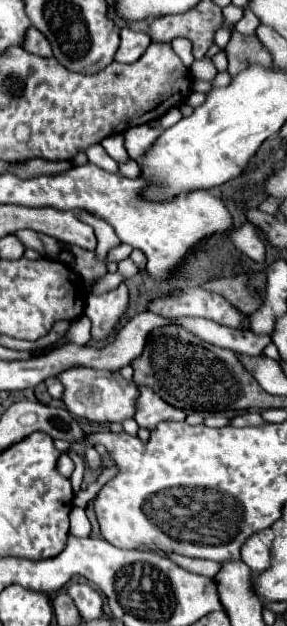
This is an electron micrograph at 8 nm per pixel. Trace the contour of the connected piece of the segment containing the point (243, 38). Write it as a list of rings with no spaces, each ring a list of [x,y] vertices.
[[[239,31],[231,33],[231,41],[225,47],[227,57],[229,57],[229,75],[235,77],[239,71],[247,69],[253,63],[271,65],[271,53],[261,45],[261,41],[255,35],[243,35]]]

